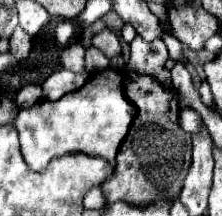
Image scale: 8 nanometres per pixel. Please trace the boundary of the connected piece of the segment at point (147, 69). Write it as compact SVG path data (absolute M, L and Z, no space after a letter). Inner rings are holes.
M136 35L136 39L130 43L130 61L126 63L128 71L150 75L156 81L160 81L162 87L174 89L170 71L166 69L166 59L168 59L168 49L162 39L156 39L154 43L146 43Z

